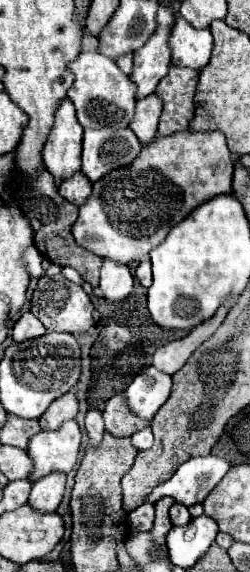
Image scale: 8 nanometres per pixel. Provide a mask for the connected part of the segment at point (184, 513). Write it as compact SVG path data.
M173 504L171 506L171 522L173 522L173 526L185 526L189 520L191 520L191 514L189 514L187 506L183 506L183 504Z

